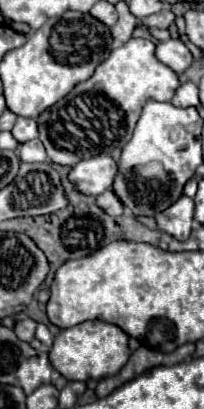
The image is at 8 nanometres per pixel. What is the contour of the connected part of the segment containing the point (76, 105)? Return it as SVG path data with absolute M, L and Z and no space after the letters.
M129 39L125 45L115 47L109 53L109 57L95 69L91 79L75 85L75 89L69 95L65 95L61 101L57 101L53 107L49 107L47 111L43 111L37 117L39 139L45 145L49 161L59 163L59 165L69 163L69 167L71 167L71 163L77 163L81 159L89 159L89 157L95 157L95 155L101 155L101 153L117 159L121 147L133 135L133 129L135 129L135 123L139 119L139 113L141 113L143 105L149 99L171 101L177 87L179 87L177 73L155 57L155 43L153 41L149 41L149 39Z

